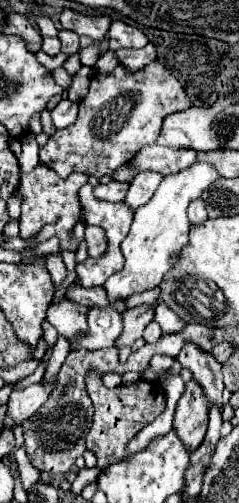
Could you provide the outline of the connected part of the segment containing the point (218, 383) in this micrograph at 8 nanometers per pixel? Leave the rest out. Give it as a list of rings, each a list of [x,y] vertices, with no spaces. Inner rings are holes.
[[[185,344],[185,348],[179,354],[179,362],[183,368],[189,368],[193,372],[193,378],[203,388],[203,396],[209,402],[209,406],[219,404],[223,408],[221,392],[223,392],[223,374],[221,364],[209,354],[201,352],[195,344]]]

